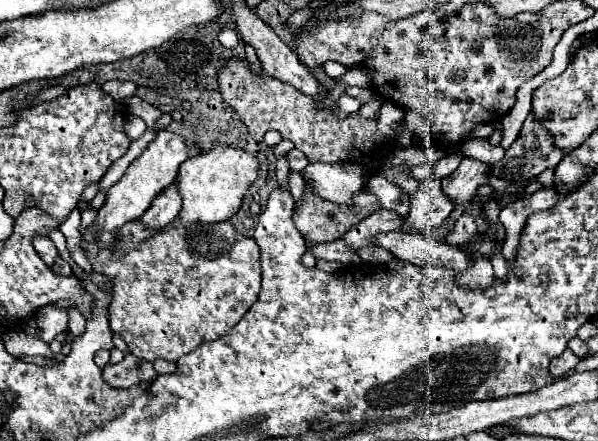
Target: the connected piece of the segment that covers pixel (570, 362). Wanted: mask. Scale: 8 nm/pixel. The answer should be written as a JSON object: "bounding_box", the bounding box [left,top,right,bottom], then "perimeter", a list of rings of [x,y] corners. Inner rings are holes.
{"bounding_box":[550,348,580,378],"perimeter":[[[566,348],[560,356],[552,358],[552,362],[550,362],[550,374],[552,374],[554,378],[562,378],[562,376],[566,376],[570,370],[574,370],[578,362],[580,362],[580,360],[574,356],[574,352]]]}

